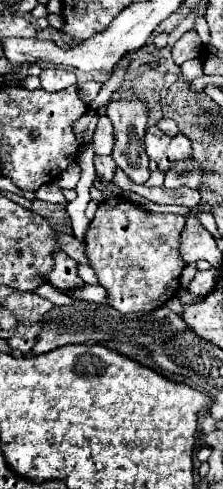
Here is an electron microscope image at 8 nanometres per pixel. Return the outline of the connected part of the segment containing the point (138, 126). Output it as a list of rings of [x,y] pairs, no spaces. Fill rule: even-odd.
[[[123,97],[119,101],[111,101],[107,107],[107,117],[113,121],[115,127],[115,147],[111,157],[115,159],[117,167],[127,173],[133,183],[147,183],[149,179],[149,159],[145,153],[145,127],[147,127],[147,109],[145,103],[137,97]]]

